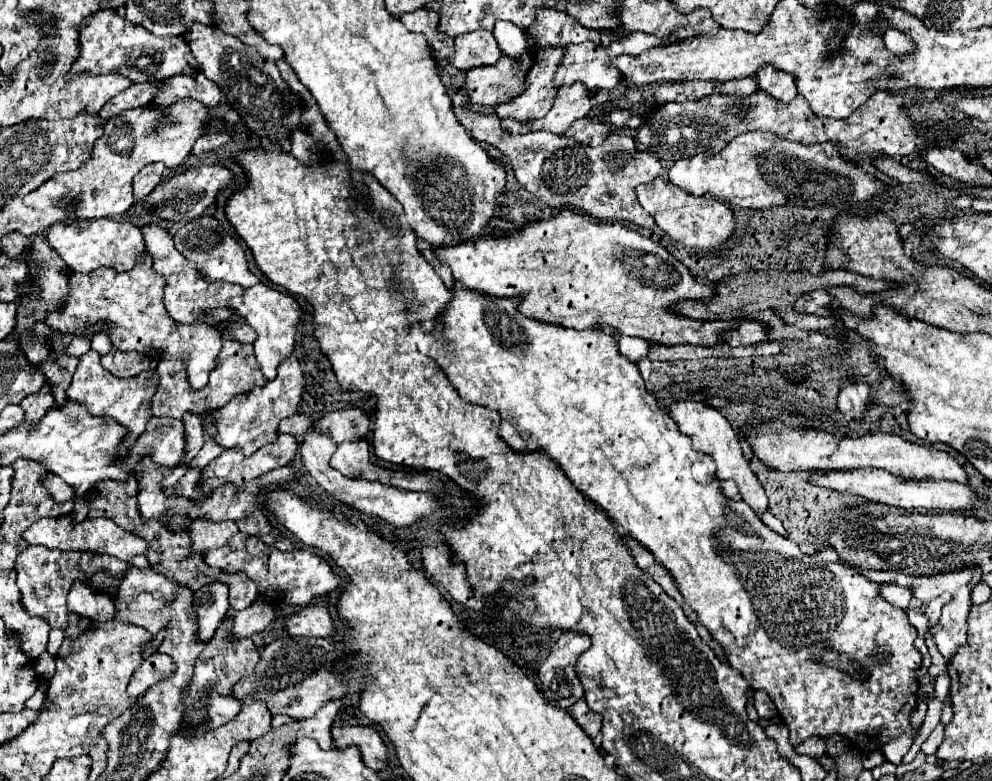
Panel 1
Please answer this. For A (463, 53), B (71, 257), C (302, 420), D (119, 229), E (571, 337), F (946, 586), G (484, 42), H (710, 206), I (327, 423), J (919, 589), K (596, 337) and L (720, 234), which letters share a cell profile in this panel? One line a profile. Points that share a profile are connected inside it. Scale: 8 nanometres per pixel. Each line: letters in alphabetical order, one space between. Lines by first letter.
A G
B D
C
E K
F J
H L
I

